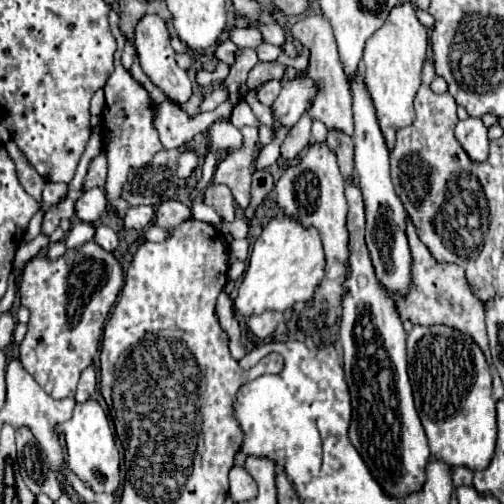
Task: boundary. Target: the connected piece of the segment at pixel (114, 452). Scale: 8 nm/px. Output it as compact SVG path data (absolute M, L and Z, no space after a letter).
M96 400L76 404L74 416L62 424L62 432L68 446L68 464L74 474L94 492L116 492L120 486L120 452L102 406Z

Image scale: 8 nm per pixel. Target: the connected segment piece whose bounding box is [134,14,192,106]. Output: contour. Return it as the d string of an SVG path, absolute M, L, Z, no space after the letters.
M146 14L138 24L136 24L136 50L138 50L138 60L140 60L140 66L144 70L144 74L164 90L164 94L168 96L168 100L172 100L174 104L182 104L190 98L192 94L192 88L190 88L190 78L184 70L178 68L174 56L176 52L172 50L170 46L170 32L166 28L166 22L156 16L156 14Z

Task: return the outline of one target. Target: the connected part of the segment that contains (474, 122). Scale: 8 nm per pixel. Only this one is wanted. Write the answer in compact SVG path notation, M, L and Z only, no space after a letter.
M468 116L456 124L456 138L474 162L482 162L488 156L488 128L480 118Z

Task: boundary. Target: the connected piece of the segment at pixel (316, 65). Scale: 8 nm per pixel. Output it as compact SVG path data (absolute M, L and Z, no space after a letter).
M312 14L306 16L306 20L298 20L296 24L290 26L290 34L292 38L302 44L304 48L310 50L310 64L308 64L308 74L318 80L322 84L322 90L318 92L318 96L312 102L310 108L310 118L312 120L320 120L324 122L328 128L336 128L336 130L344 130L348 136L354 134L354 126L352 126L352 96L350 96L350 84L348 84L348 76L344 74L344 66L340 62L338 50L336 50L336 42L332 38L332 28L328 26L328 20L322 14Z

